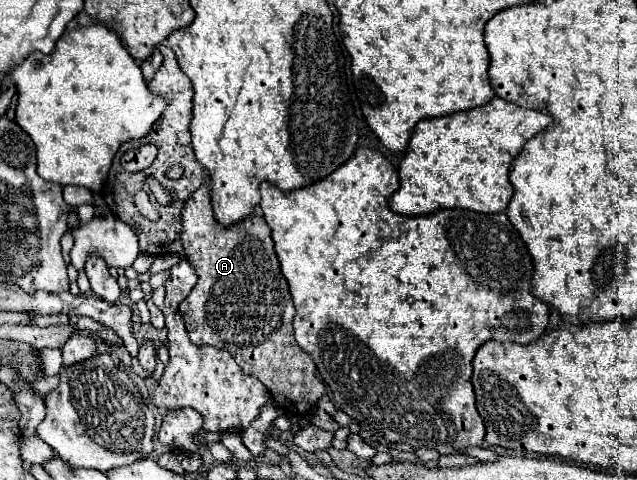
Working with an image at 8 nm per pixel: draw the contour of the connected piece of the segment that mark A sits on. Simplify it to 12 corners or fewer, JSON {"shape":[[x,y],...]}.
{"shape":[[180,218],[190,342],[228,350],[280,410],[326,388],[294,340],[266,220]]}

